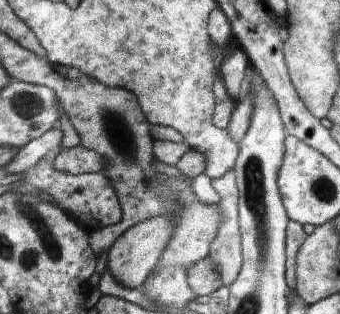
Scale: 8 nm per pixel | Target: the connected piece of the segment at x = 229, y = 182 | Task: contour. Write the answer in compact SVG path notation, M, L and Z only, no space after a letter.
M229 169L223 177L211 181L221 197L221 223L215 239L211 241L209 257L221 271L223 286L234 284L242 270L242 234L238 219L238 185L235 171Z

